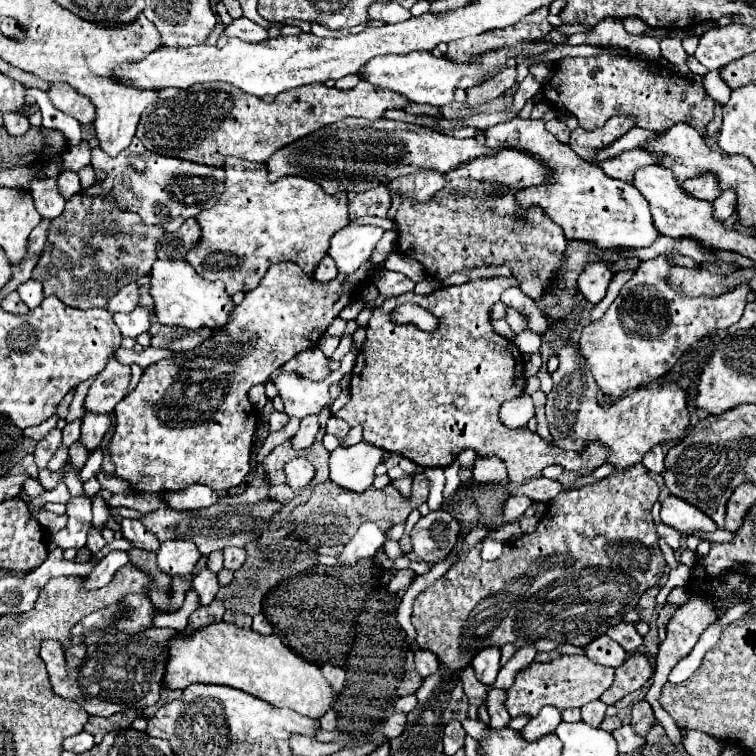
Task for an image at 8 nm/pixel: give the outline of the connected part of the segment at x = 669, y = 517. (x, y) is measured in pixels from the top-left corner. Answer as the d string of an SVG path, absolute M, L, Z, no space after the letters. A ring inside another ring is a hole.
M669 496L661 502L661 522L675 528L679 534L691 536L693 532L713 532L717 524L709 520L707 514L699 512L699 508L687 504L677 496Z

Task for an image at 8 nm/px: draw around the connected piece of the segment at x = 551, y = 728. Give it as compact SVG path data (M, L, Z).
M547 706L521 728L521 736L525 740L539 740L541 736L555 732L559 724L561 724L561 712L553 706Z

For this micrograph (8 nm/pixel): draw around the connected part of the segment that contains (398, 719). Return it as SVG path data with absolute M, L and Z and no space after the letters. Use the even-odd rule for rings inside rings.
M393 714L393 716L389 716L389 720L383 726L383 734L387 738L397 738L403 732L403 728L405 728L405 718L407 718L405 714Z

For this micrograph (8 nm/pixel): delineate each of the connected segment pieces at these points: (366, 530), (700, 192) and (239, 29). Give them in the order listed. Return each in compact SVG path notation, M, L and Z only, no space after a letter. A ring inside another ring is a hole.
M365 522L355 532L355 536L351 538L351 542L345 544L345 548L341 550L341 554L337 556L337 560L343 566L351 566L351 564L355 564L361 558L371 558L383 546L383 540L385 540L383 532L375 524Z
M697 176L697 178L693 178L693 180L685 180L683 184L681 184L683 188L685 188L685 192L687 194L691 194L691 196L697 196L699 200L707 200L707 202L713 202L717 196L719 196L719 184L715 182L715 178L713 176Z
M237 18L233 20L231 26L227 26L227 30L221 34L221 38L217 40L217 46L223 46L227 44L227 38L229 36L237 36L245 42L263 42L263 40L269 40L269 34L265 28L261 28L259 24L247 20L247 18Z

